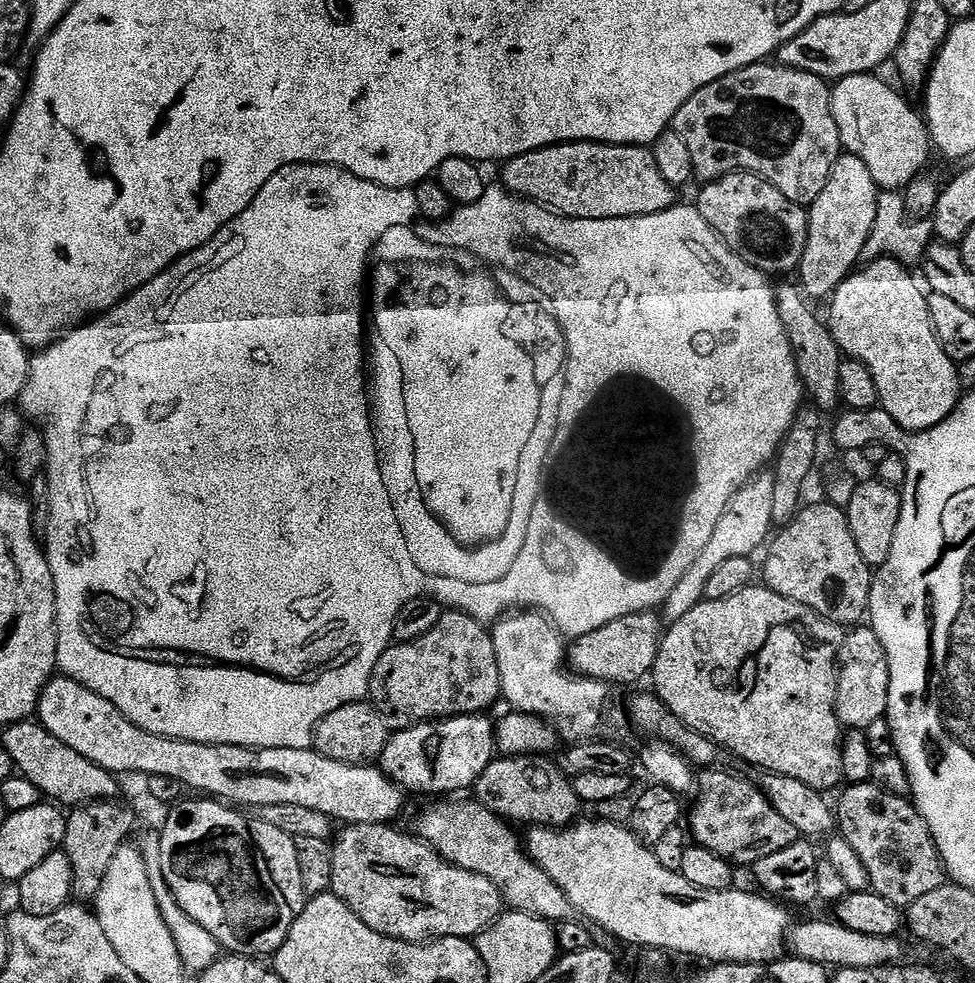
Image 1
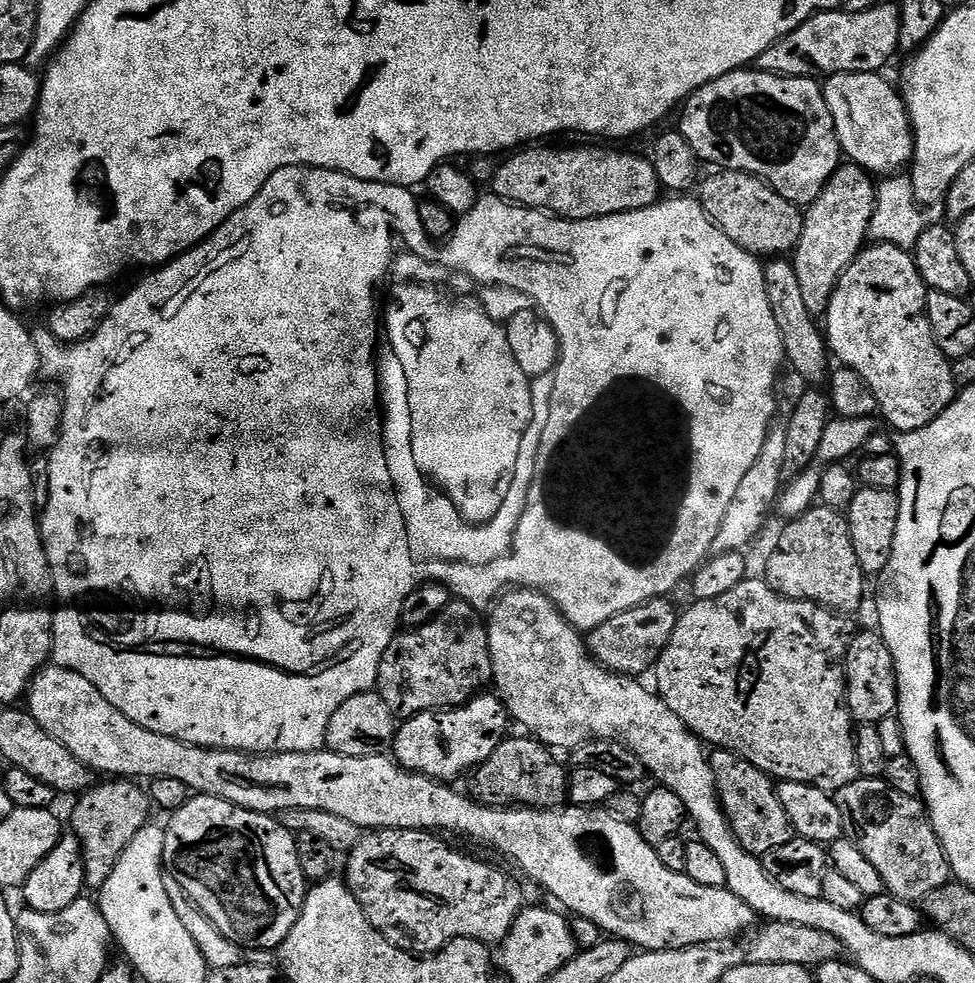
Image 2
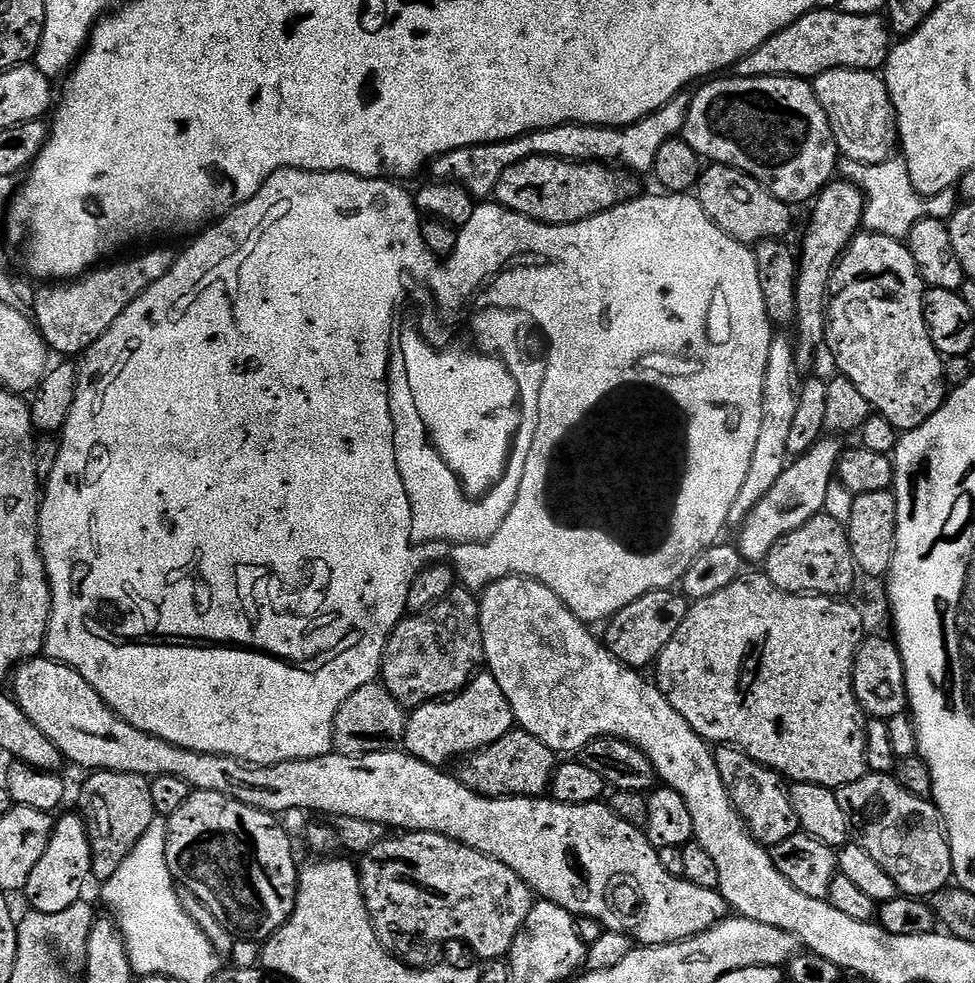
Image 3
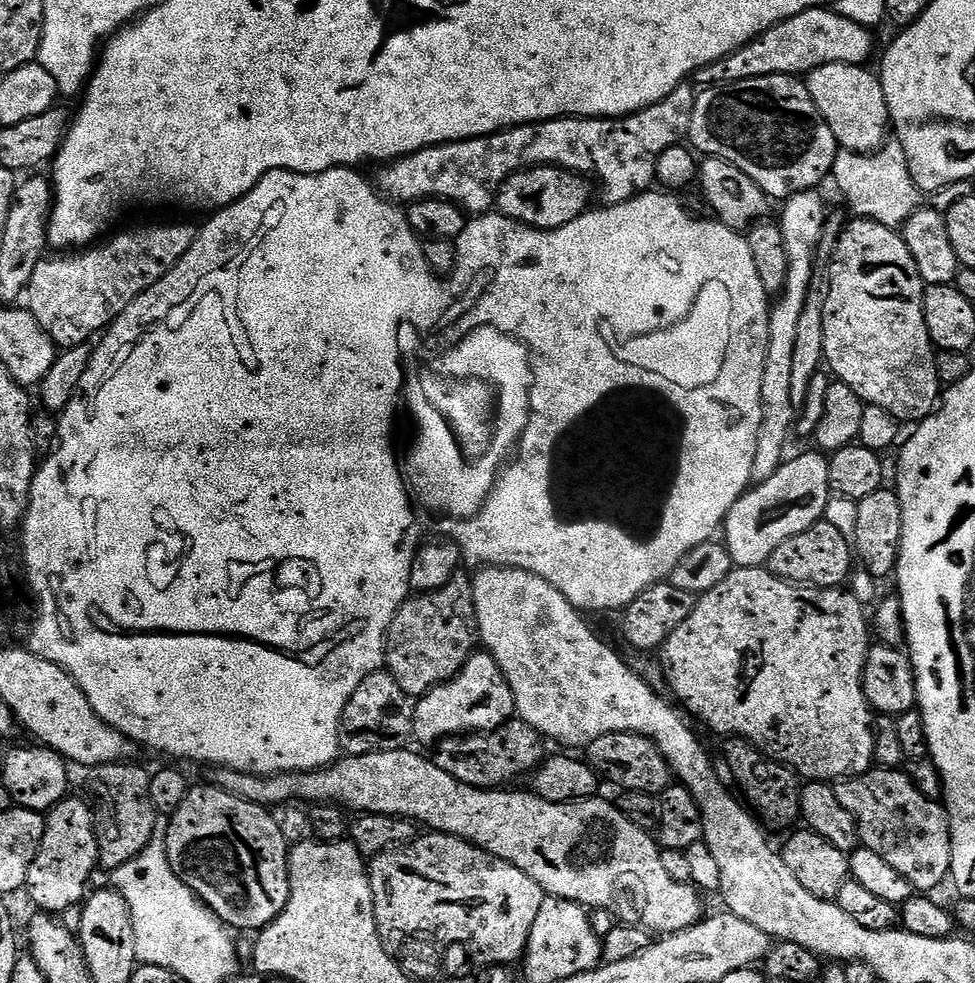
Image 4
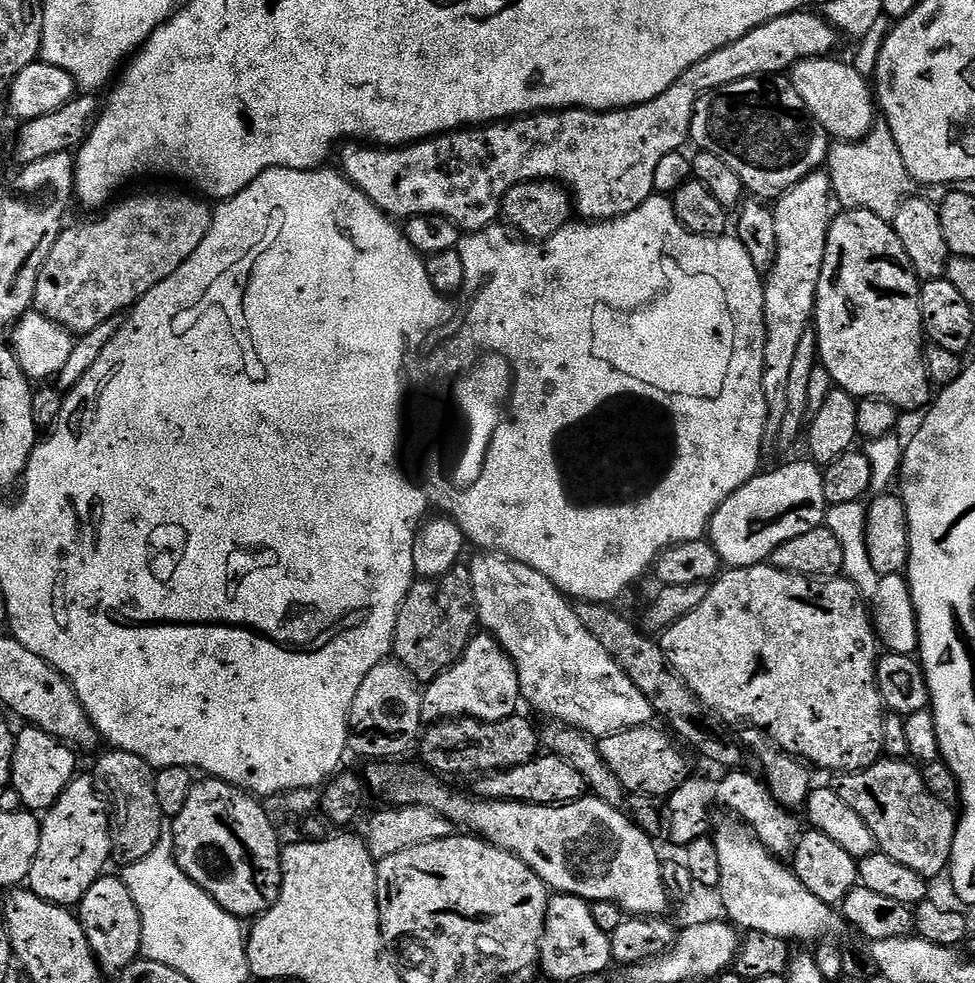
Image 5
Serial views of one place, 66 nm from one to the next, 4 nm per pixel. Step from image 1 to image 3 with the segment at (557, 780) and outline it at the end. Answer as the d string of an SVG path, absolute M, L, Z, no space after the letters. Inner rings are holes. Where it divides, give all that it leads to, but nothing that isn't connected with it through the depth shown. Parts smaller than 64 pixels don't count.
M513 730L490 746L469 754L459 761L458 779L470 790L497 800L507 796L543 797L552 787L552 775L558 767L557 753L550 750L534 734Z

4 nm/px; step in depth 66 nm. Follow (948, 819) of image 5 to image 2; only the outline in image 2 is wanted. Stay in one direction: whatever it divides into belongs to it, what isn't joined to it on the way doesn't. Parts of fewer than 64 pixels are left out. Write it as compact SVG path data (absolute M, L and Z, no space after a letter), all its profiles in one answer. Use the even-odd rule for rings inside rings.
M861 778L850 782L840 792L835 793L838 810L842 810L845 833L855 840L856 845L866 854L867 860L878 870L884 883L887 895L899 900L922 902L934 890L946 886L953 879L952 868L944 853L942 842L928 817L928 810L924 807L923 799L898 794L883 778Z

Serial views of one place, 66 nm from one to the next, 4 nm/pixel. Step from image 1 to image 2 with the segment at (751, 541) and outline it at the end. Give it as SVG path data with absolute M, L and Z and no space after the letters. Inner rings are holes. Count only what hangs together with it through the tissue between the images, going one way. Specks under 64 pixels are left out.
M789 371L779 381L778 392L782 399L778 404L778 415L773 419L772 426L766 434L766 442L762 442L762 451L758 453L758 459L754 466L746 470L742 483L738 490L734 490L734 498L726 506L726 514L722 518L722 526L718 526L718 535L714 537L712 552L744 552L747 544L764 528L764 515L770 506L777 503L781 493L782 466L786 464L786 426L790 414L794 414L794 406L802 398L802 394L808 392L810 385L802 379L797 372Z

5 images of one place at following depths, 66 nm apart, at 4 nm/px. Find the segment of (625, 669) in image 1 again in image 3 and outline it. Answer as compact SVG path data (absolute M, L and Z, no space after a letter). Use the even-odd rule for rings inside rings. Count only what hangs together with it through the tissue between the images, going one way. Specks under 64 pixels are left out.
M663 588L654 590L650 594L642 594L630 606L620 609L615 616L607 621L608 640L606 647L609 652L615 654L629 668L644 670L644 667L655 665L660 659L662 650L666 650L666 645L670 638L674 638L678 626L686 622L686 614L690 607L690 601L683 591Z

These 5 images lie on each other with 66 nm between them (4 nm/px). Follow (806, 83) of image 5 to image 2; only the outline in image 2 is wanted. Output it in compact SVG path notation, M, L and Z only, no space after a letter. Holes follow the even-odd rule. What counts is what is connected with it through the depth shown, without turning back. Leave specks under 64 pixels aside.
M843 72L837 76L827 77L822 84L824 97L826 98L826 106L830 106L830 114L834 118L836 133L840 139L841 153L843 153L851 163L856 164L859 168L865 168L868 173L876 178L887 178L893 174L899 173L901 170L907 169L913 160L912 123L908 117L908 107L904 105L903 95L901 95L897 89L895 92L895 90L892 89L891 82L883 80L882 77L883 75L874 72Z

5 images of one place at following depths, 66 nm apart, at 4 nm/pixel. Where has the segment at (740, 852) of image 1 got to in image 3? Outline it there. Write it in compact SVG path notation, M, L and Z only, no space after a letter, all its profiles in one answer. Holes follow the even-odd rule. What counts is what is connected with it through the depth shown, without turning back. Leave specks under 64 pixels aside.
M734 744L719 745L715 753L718 774L722 774L722 782L728 786L738 814L760 844L771 846L786 842L786 838L801 831L800 819L792 805L792 794L786 787L785 777L773 768L763 768Z

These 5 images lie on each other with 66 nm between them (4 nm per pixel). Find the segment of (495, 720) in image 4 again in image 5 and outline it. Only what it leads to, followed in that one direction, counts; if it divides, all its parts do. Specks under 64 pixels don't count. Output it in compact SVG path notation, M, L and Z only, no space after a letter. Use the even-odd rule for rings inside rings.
M487 634L473 635L458 662L438 674L438 678L427 681L423 693L422 714L428 722L463 719L498 722L517 715L516 707L522 704L514 662L496 638Z

